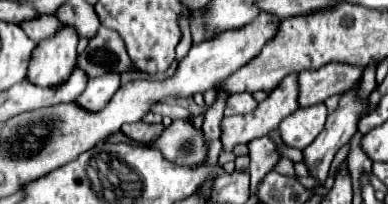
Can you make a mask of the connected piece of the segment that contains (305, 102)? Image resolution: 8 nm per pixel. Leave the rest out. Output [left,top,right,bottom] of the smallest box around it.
[299,63,363,107]

